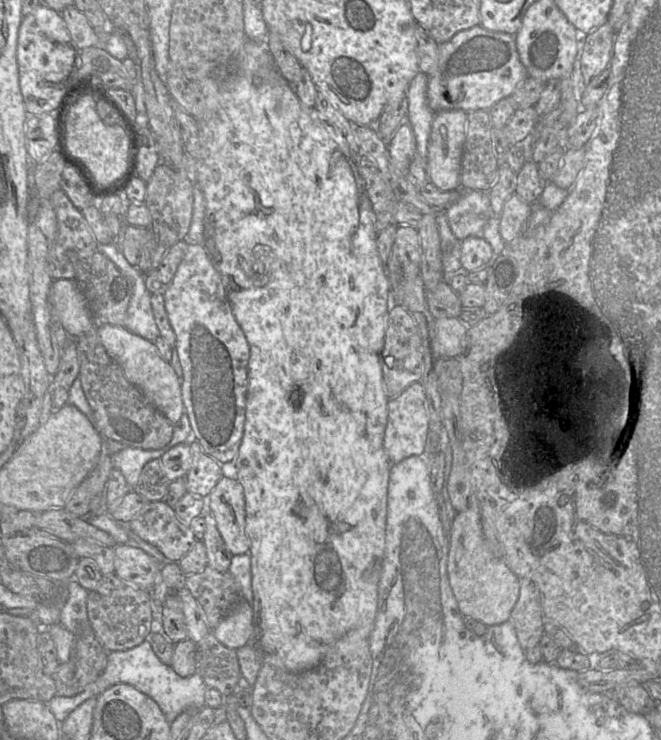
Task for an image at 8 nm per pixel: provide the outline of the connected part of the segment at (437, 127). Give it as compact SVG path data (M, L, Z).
M443 110L435 113L429 136L427 159L429 182L440 191L461 189L460 172L463 148L467 131L467 113L463 110Z

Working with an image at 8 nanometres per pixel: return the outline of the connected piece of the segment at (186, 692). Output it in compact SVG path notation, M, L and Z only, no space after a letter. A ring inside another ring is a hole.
M144 640L140 645L129 650L110 652L107 666L97 680L88 684L81 693L75 696L63 697L56 694L46 705L56 720L62 723L83 702L89 698L97 698L115 684L131 685L152 698L170 724L185 710L200 710L206 706L205 694L208 687L200 674L196 671L189 677L179 676L170 666L160 661L149 640Z

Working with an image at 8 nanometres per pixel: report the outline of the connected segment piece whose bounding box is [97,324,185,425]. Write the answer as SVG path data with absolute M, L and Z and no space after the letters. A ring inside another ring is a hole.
M97 326L97 334L109 356L122 367L127 380L137 386L148 401L175 425L185 413L181 381L170 362L161 358L155 344L123 326Z

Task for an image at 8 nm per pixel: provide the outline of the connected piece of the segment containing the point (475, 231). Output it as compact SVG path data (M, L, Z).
M462 190L457 201L442 212L461 242L469 237L482 237L483 229L493 216L488 192L476 190Z

